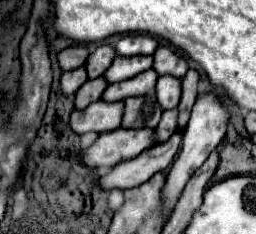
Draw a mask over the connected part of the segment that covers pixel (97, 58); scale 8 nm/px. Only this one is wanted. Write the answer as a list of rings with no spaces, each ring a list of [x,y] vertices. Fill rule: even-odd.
[[[99,45],[95,49],[95,53],[91,53],[87,63],[85,63],[87,77],[89,79],[101,77],[107,71],[107,67],[113,63],[113,59],[115,59],[115,49],[111,45]]]

